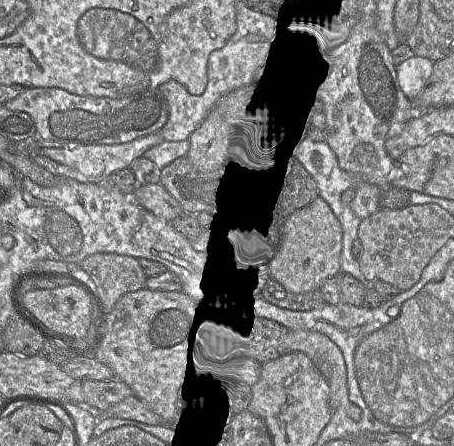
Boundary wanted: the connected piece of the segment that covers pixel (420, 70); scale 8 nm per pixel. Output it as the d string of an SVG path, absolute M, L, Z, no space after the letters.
M413 56L396 66L399 86L404 95L412 101L422 90L433 71L434 62L420 56Z

